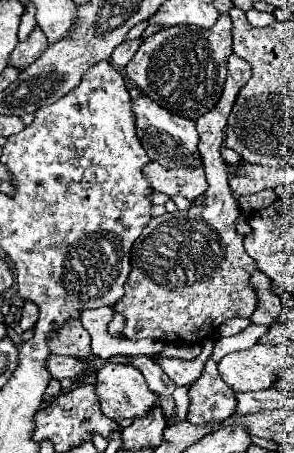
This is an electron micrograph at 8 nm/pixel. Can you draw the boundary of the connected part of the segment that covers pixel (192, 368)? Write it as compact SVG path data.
M204 340L202 342L200 356L194 358L194 360L162 358L162 360L156 360L156 362L170 376L170 380L174 380L176 386L188 386L188 384L192 384L201 375L204 362L212 354L212 350L214 350L214 342L212 340Z

